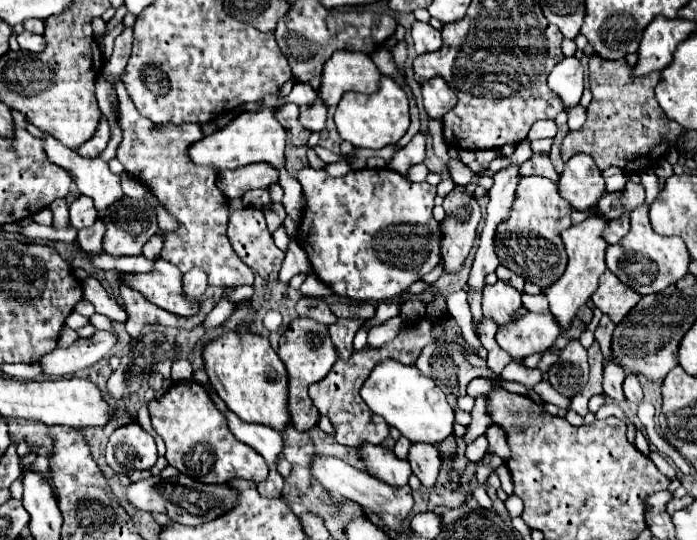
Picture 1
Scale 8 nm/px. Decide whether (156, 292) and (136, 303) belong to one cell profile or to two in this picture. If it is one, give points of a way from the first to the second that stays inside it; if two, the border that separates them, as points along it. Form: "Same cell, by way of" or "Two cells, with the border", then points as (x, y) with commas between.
Two cells, with the border (121, 283), (136, 289), (151, 303), (158, 305), (161, 309), (178, 316), (190, 317), (195, 315), (200, 309), (200, 302)

